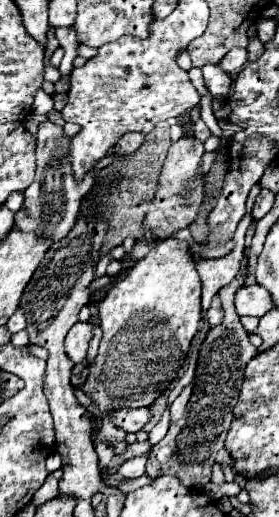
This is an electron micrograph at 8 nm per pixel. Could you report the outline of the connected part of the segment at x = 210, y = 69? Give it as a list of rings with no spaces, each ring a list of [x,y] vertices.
[[[206,64],[202,72],[204,72],[204,84],[210,90],[212,98],[224,100],[230,94],[230,82],[232,82],[230,74],[220,70],[216,64]]]

